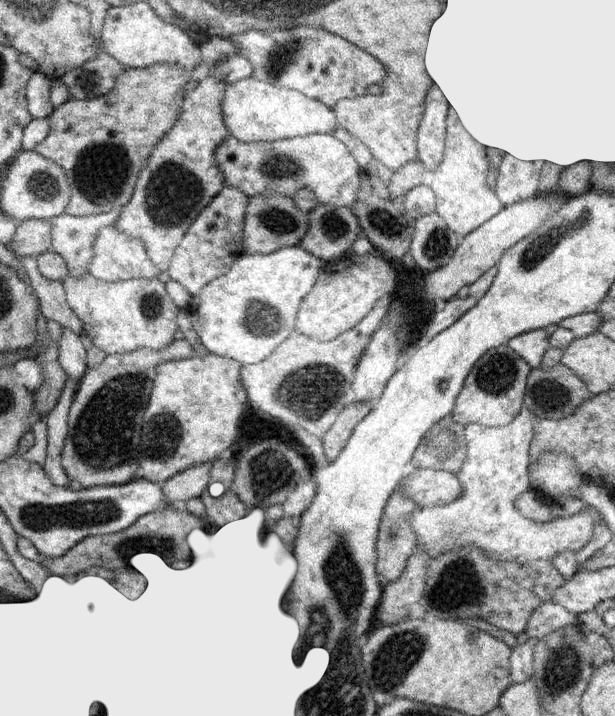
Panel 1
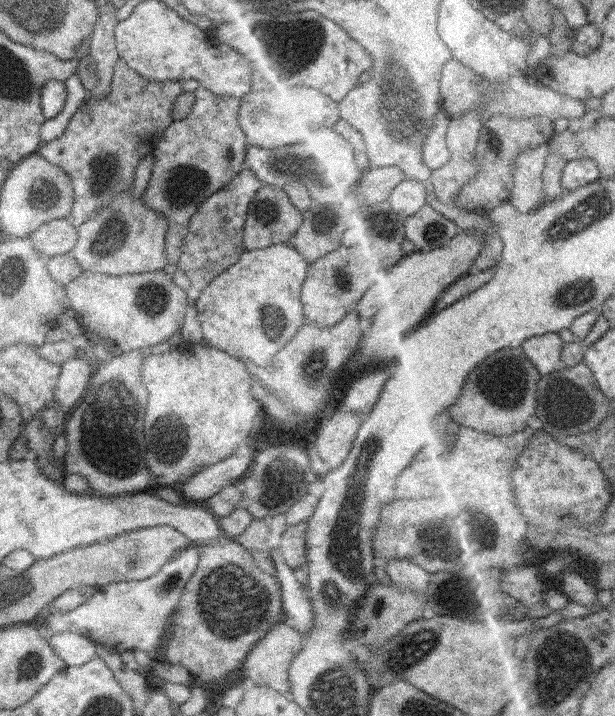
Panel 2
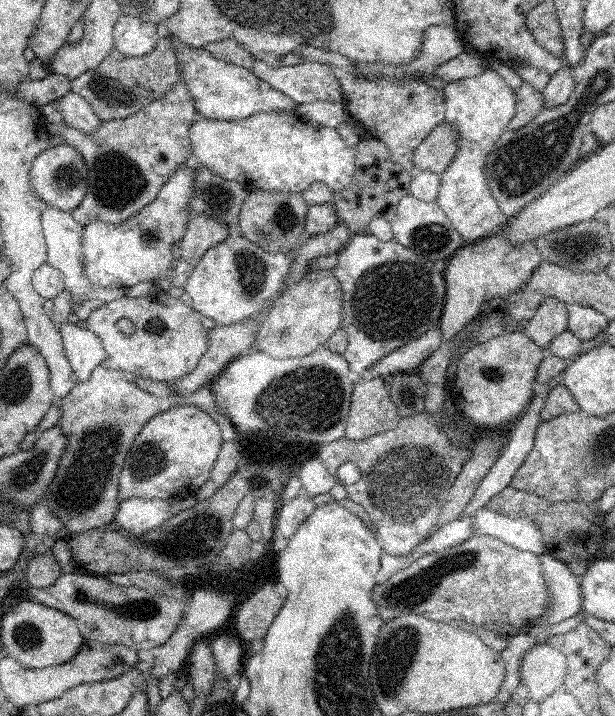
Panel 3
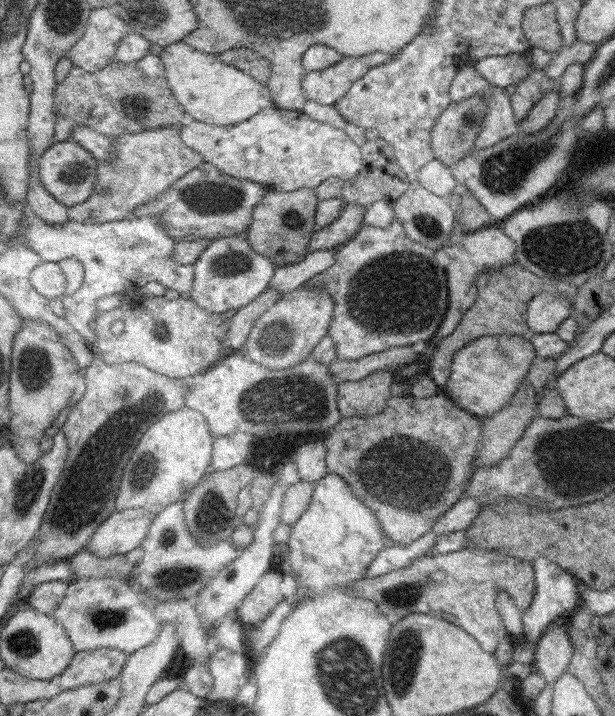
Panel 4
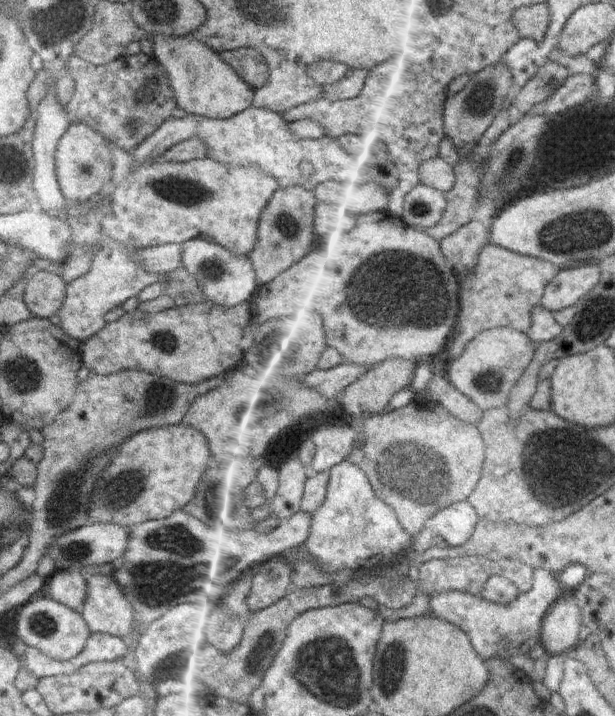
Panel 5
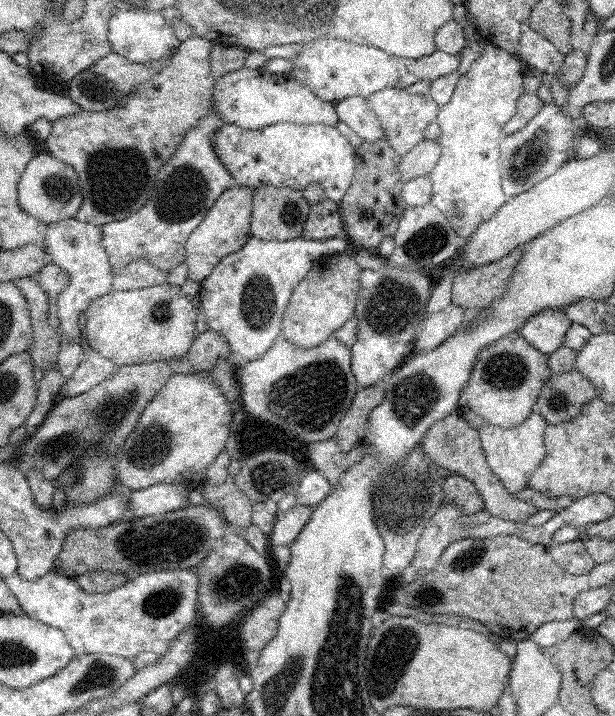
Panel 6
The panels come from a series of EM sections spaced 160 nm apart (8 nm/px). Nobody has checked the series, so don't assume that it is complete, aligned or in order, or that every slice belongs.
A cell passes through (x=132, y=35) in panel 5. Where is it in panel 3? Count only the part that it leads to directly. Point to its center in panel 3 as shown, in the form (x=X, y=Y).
(x=102, y=15)

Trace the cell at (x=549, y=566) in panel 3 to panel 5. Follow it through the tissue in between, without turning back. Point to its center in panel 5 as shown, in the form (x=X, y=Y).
(x=497, y=631)

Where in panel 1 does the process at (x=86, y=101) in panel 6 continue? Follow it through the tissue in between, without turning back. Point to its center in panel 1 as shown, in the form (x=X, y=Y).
(x=91, y=80)

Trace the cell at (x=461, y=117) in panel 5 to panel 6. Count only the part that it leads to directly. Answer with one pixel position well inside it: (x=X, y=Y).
(x=419, y=164)

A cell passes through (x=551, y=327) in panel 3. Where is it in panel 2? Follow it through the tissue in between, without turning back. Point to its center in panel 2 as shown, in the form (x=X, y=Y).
(x=545, y=352)

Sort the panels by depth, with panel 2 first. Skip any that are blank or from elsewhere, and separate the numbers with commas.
2, 1, 6, 3, 4, 5

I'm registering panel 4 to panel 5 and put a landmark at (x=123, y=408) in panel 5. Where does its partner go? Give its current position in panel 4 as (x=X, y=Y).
(x=131, y=401)

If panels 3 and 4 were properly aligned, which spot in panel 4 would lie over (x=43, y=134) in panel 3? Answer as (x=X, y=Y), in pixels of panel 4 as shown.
(x=36, y=139)

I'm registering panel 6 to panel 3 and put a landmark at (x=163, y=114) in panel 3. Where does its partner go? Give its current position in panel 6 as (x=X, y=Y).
(x=169, y=116)

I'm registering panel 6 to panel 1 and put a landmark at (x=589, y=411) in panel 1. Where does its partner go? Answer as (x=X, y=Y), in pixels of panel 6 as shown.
(x=607, y=421)

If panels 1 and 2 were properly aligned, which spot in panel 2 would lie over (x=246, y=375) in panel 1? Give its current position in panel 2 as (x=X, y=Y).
(x=250, y=381)

